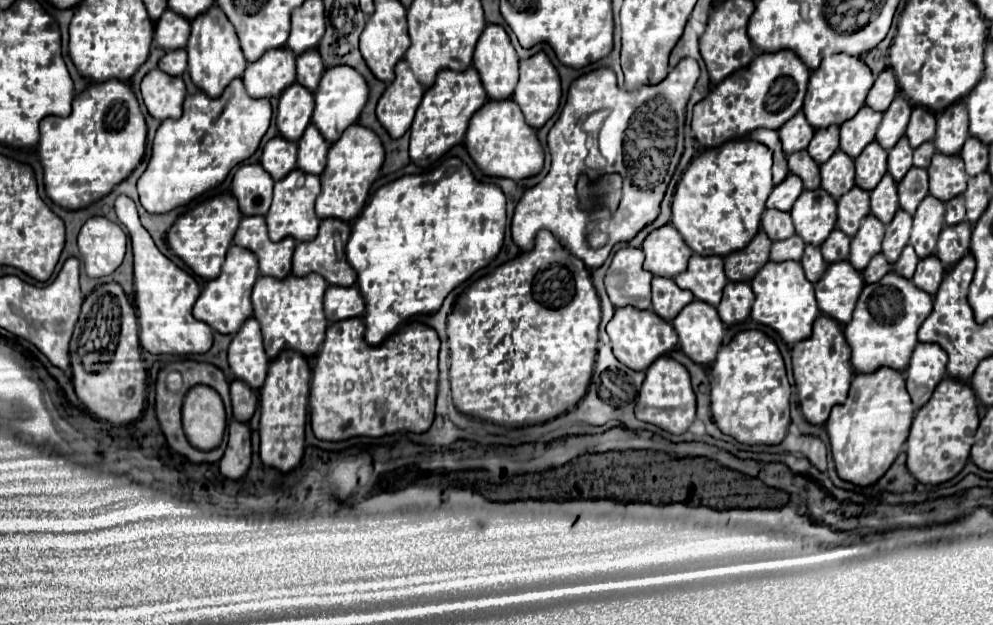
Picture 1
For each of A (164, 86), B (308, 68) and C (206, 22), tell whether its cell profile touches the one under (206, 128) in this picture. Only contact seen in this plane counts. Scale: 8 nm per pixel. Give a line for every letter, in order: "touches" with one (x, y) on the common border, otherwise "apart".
A: touches (181, 112)
B: apart
C: touches (222, 92)

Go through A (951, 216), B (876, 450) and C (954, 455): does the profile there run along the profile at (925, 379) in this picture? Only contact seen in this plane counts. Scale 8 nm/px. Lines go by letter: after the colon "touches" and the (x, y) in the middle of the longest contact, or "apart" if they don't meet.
A: apart
B: touches (908, 394)
C: touches (932, 392)

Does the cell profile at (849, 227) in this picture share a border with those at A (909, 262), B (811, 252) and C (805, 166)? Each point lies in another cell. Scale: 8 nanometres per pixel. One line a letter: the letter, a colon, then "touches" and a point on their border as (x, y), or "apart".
A: apart
B: apart
C: apart

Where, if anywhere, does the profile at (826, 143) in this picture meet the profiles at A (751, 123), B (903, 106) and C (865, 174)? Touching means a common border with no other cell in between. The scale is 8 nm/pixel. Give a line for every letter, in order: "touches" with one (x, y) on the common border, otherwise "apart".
A: apart
B: apart
C: apart

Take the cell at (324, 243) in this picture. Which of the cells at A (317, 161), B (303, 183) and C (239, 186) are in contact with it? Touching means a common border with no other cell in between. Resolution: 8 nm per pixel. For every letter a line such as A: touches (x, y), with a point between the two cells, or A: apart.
A: apart
B: touches (313, 237)
C: apart

